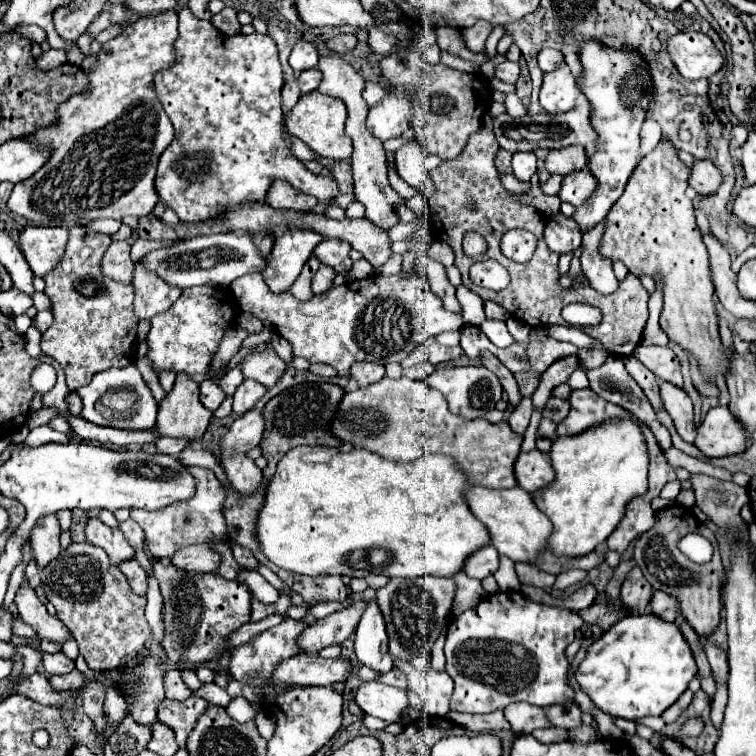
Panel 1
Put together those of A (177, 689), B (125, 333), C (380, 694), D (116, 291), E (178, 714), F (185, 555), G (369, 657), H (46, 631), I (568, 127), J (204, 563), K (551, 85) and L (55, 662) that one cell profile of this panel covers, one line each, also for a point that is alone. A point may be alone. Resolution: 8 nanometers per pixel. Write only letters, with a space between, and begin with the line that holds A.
A
B D
C
E
F J
G
H
I
K
L

